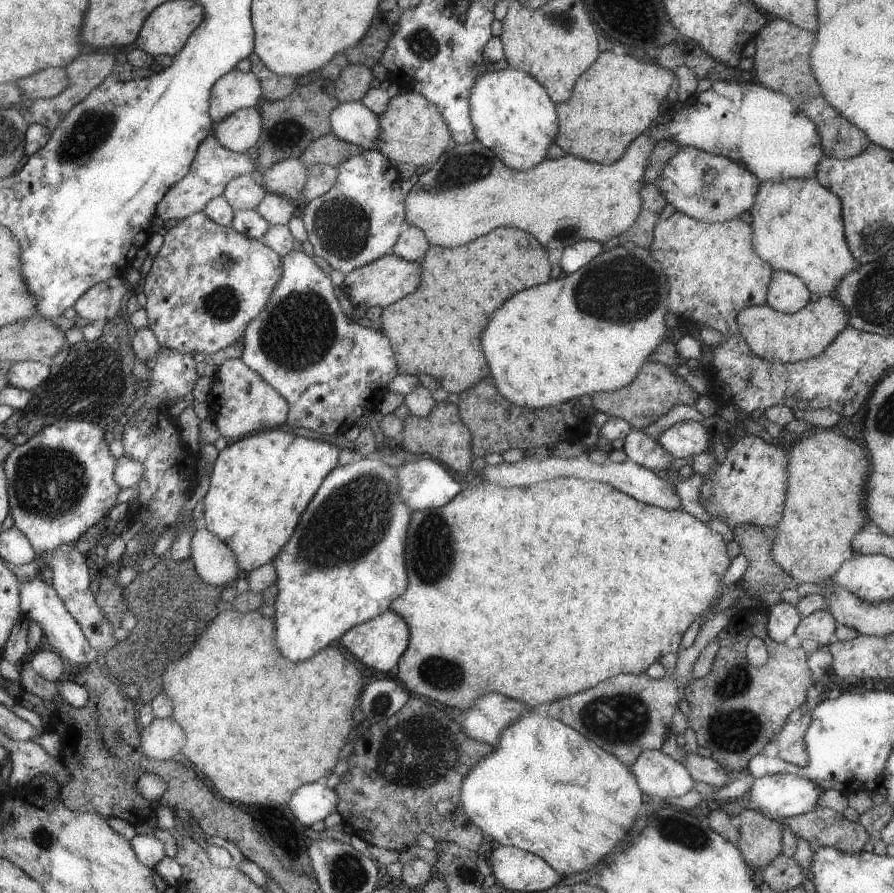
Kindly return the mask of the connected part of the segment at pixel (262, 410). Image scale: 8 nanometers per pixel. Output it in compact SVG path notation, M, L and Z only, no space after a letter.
M241 358L225 360L218 367L209 394L210 415L219 433L229 441L244 438L258 430L282 428L289 419L289 401Z

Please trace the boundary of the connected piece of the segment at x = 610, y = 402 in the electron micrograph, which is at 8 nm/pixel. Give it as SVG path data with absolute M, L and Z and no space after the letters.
M646 361L636 378L628 386L615 391L595 392L592 395L593 408L608 414L609 417L620 417L629 421L634 429L646 429L656 423L664 415L673 410L674 406L696 406L697 392L678 374L670 372L662 363Z

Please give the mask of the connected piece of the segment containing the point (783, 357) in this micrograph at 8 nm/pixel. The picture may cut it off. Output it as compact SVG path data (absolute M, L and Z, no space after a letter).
M829 294L820 297L815 302L810 301L804 308L794 314L778 312L769 304L746 307L738 314L737 323L740 325L740 334L745 337L749 347L758 356L771 361L793 363L820 355L848 326L849 313L846 312L845 305L841 301Z

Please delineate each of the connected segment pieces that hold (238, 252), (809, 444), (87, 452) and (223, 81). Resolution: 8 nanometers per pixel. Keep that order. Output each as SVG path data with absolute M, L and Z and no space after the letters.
M205 212L194 213L179 220L165 235L165 243L156 253L144 282L145 306L149 329L162 347L178 353L214 354L236 343L250 322L269 302L270 295L282 276L282 257L262 239L251 239L234 227L219 225Z
M818 429L812 433L804 435L801 441L794 442L794 445L789 450L788 469L788 498L785 502L784 515L781 518L781 522L776 526L777 535L771 553L777 564L779 564L788 574L791 574L796 580L798 580L800 584L803 582L812 582L818 585L821 581L826 581L836 575L838 569L856 554L853 550L852 540L854 534L858 534L858 532L862 530L862 526L864 526L864 510L862 510L862 502L864 502L864 484L866 484L866 474L868 474L868 460L866 460L864 450L862 450L856 442L852 442L851 439L848 440L848 438L842 438L842 436L834 434L834 429Z
M62 420L62 424L54 424L52 428L45 428L42 432L32 437L27 443L18 445L15 451L9 456L5 462L10 483L11 505L13 508L13 516L16 525L22 532L28 535L32 546L37 550L39 555L44 555L48 551L55 551L63 544L76 545L77 542L90 530L98 524L102 523L102 518L108 516L112 508L118 505L118 496L122 492L123 486L117 481L117 468L119 458L116 458L110 452L110 444L106 442L106 430L98 424L90 424L88 420Z
M234 68L214 83L210 114L218 124L237 110L258 107L263 95L259 77L251 70L242 72Z

